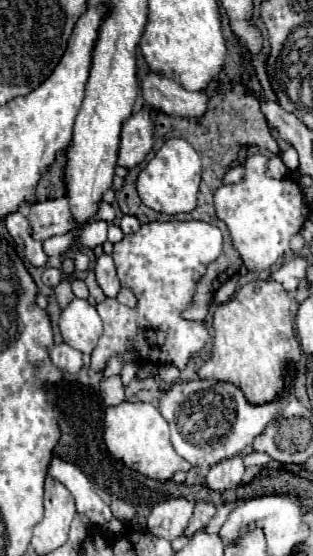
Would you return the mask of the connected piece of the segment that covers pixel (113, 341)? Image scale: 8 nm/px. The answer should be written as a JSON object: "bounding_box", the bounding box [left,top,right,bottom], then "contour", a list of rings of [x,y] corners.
{"bounding_box":[90,221,222,371],"contour":[[[154,221],[142,225],[138,233],[124,235],[124,239],[114,245],[112,257],[120,283],[136,293],[138,305],[130,313],[126,307],[109,308],[109,302],[97,305],[103,333],[92,351],[90,369],[102,371],[112,353],[120,353],[124,357],[128,339],[136,341],[136,357],[154,363],[172,363],[178,369],[184,369],[188,359],[208,341],[208,329],[202,325],[202,321],[180,319],[180,311],[190,305],[198,279],[204,275],[206,265],[220,255],[220,249],[222,233],[204,223]]]}

